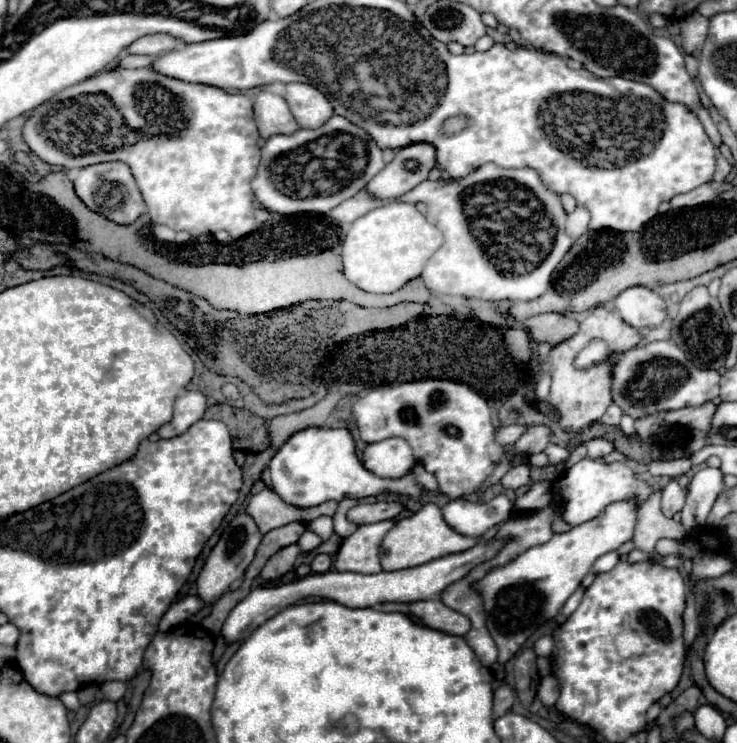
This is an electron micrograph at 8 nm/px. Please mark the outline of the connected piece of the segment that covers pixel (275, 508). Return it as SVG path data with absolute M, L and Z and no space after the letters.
M263 488L257 492L247 506L247 512L253 516L257 528L261 534L267 534L279 526L291 524L291 522L311 522L319 516L335 516L337 504L319 504L311 508L299 508L293 504L287 504L275 490Z

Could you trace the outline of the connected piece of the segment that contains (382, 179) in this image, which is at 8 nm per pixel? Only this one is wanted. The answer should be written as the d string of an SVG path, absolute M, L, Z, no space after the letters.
M409 144L395 152L395 158L365 186L365 192L377 200L395 200L427 180L433 166L435 148L431 144Z

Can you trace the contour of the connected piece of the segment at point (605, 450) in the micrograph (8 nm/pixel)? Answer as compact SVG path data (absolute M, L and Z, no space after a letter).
M593 438L585 446L587 446L587 452L589 452L589 458L603 458L603 456L607 456L615 450L615 446L605 438Z

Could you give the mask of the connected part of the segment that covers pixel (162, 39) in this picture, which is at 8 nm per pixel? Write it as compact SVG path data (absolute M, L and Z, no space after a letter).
M151 34L151 36L143 36L139 40L135 40L129 46L131 54L165 54L171 52L175 48L179 48L181 40L177 40L175 36L169 34Z

